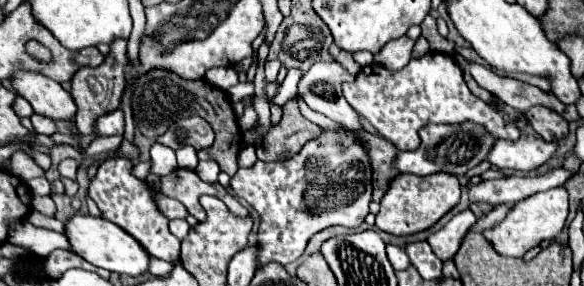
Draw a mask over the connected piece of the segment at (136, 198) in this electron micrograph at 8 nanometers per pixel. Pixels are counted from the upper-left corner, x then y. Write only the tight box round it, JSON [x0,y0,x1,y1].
[89,158,179,264]

